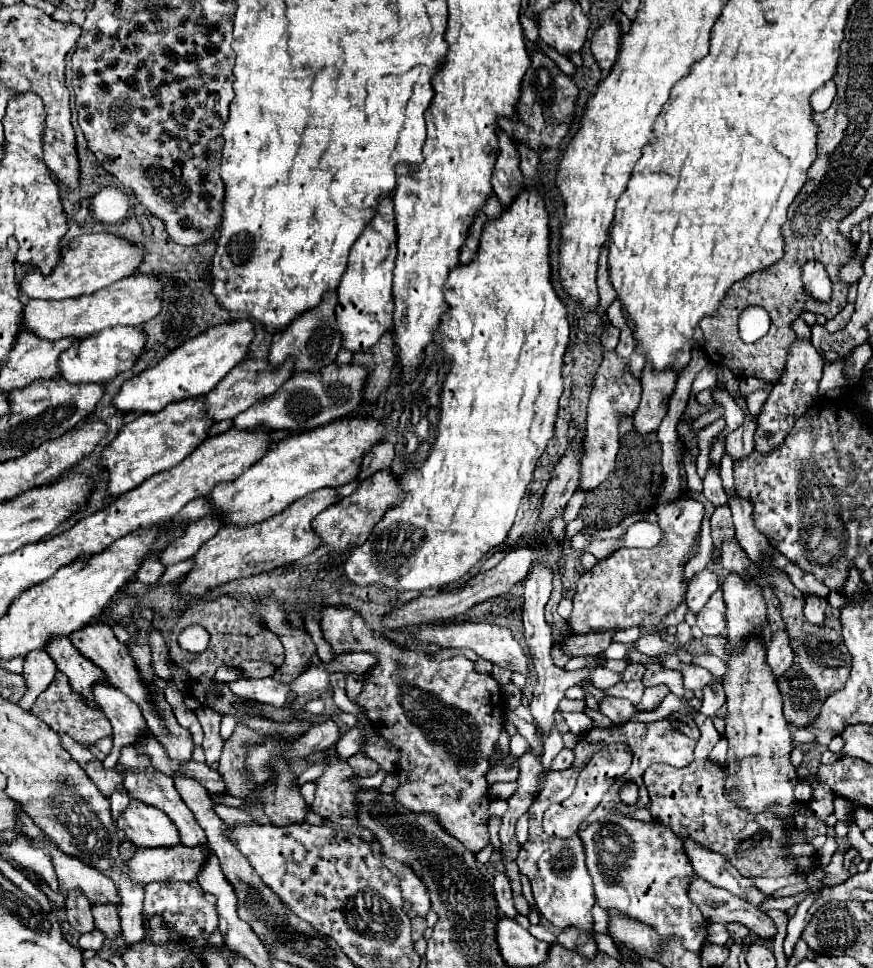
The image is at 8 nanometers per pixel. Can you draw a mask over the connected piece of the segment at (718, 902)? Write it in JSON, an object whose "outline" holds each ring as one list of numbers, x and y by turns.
{"outline":[[698,876,692,880,690,898,702,910,708,922,740,922,748,926,764,942,772,942,776,936,776,924,766,912,754,908,746,900,736,898,734,894,722,888,710,886,706,880]]}

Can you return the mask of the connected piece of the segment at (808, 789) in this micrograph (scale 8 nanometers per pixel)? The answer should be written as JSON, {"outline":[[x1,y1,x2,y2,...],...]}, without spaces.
{"outline":[[798,783,795,787,794,796,797,802,808,803,812,799,813,788,806,783]]}

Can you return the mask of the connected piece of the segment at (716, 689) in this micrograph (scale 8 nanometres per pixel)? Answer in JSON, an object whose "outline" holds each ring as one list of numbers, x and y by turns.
{"outline":[[720,682,708,684,704,686,704,698,702,698,702,706,700,706,700,714,708,716,708,718,716,718,718,710,726,704,726,694]]}

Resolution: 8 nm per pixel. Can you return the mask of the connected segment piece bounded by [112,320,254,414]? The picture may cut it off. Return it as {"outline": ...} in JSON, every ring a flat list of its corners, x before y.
{"outline":[[238,320,232,324,220,324,212,330,198,334,198,338,190,338,176,350,172,350,166,358,162,358,154,368,140,372,122,384,120,392,112,400,112,406,126,414,154,414,164,410,172,402,180,402,186,398,198,398,208,394,240,360,244,360,248,352,248,344,254,338,252,322]]}

